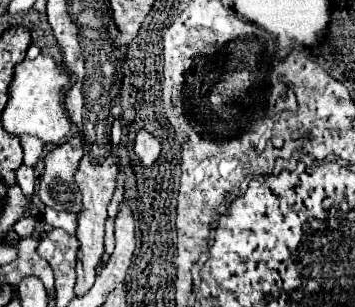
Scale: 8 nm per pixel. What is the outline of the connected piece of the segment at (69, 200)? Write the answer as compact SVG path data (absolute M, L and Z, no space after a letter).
M77 136L69 138L65 144L55 146L45 156L45 172L39 182L39 198L45 206L55 210L79 212L81 192L75 186L73 174L83 156L81 140Z

